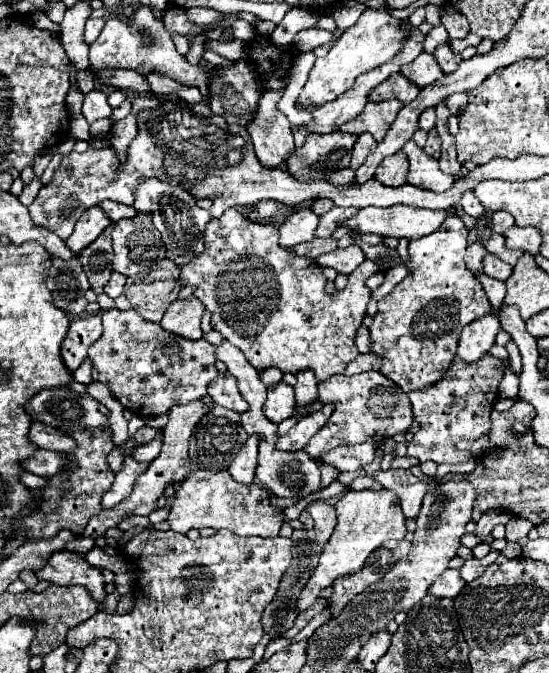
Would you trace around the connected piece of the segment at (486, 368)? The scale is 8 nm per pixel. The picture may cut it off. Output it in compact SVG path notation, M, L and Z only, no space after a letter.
M491 353L483 355L475 363L463 363L453 359L453 365L441 383L409 393L413 403L413 417L421 425L421 431L413 435L409 443L409 457L423 461L435 461L437 465L459 465L471 459L471 445L491 429L490 414L497 400L497 387L503 375L503 365Z

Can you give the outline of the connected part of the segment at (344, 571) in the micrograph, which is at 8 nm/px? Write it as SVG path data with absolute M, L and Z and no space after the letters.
M347 489L343 497L335 503L337 525L327 545L323 547L319 565L313 569L307 585L301 589L301 599L297 599L297 613L303 613L313 605L323 587L329 587L339 577L355 575L363 569L367 557L389 539L405 539L405 515L399 507L397 497L391 491L351 491Z

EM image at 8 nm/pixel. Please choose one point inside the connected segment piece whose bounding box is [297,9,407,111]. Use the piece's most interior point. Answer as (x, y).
(375, 38)

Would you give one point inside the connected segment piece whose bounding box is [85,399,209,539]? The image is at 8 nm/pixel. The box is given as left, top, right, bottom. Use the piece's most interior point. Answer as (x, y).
(172, 465)

